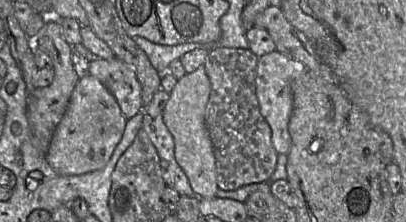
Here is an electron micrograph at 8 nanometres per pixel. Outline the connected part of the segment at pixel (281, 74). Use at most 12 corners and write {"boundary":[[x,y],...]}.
{"boundary":[[277,50],[259,57],[256,96],[278,154],[291,147],[292,83],[306,70]]}

